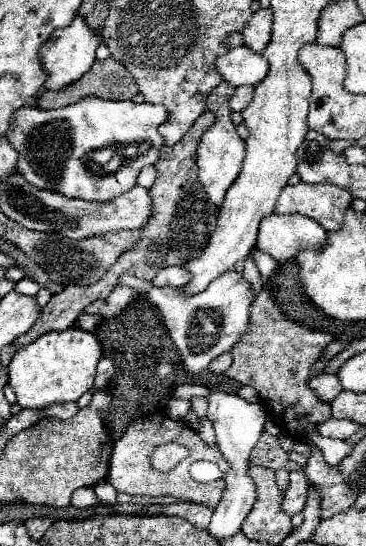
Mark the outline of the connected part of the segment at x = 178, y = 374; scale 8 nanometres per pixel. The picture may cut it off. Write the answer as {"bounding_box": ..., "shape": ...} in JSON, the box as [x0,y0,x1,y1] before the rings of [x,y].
{"bounding_box":[97,297,239,439],"shape":[[[145,297],[133,301],[127,307],[127,311],[123,311],[119,317],[103,319],[103,325],[97,327],[97,337],[105,349],[103,351],[105,357],[115,363],[115,377],[107,387],[109,393],[113,395],[113,405],[109,407],[109,423],[107,423],[113,439],[119,439],[123,435],[121,429],[127,427],[127,423],[131,423],[133,417],[137,417],[139,413],[143,415],[151,413],[151,409],[157,403],[157,393],[169,393],[177,385],[205,383],[207,387],[217,387],[229,393],[235,393],[239,389],[239,385],[225,375],[209,371],[205,375],[189,375],[181,363],[181,357],[177,355],[173,341],[167,335],[163,317],[159,315],[157,307],[151,305]]]}

